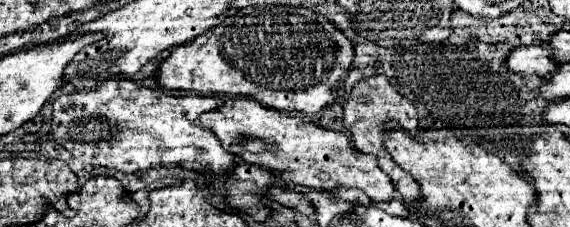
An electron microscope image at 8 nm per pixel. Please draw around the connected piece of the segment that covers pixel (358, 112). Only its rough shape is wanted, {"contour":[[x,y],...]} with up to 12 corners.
{"contour":[[386,79],[354,85],[344,127],[354,147],[377,155],[406,205],[420,185],[384,148],[384,125],[418,131],[418,115]]}

